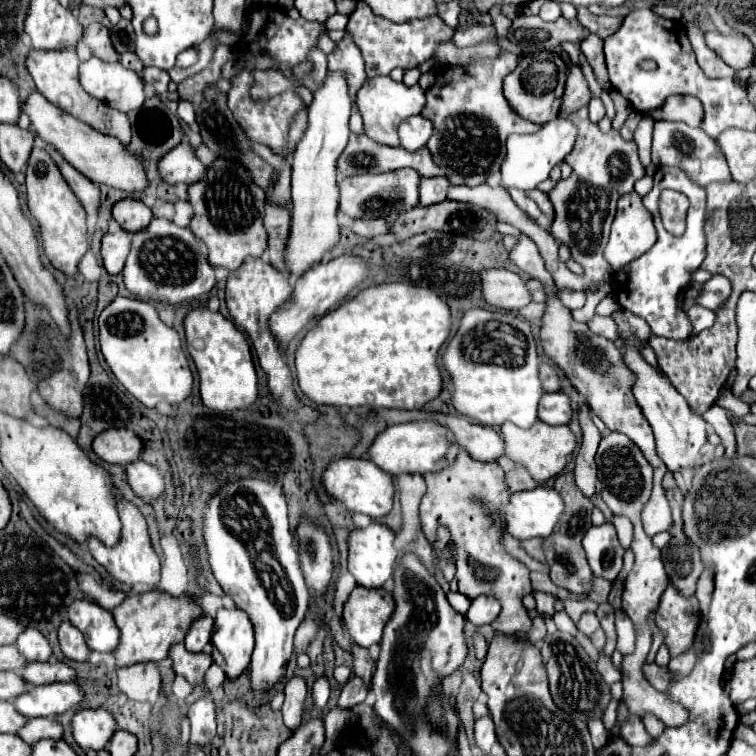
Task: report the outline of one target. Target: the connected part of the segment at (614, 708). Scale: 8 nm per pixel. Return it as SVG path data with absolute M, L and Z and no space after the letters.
M610 700L608 708L604 710L602 722L604 722L606 730L612 730L612 728L616 726L616 718L618 718L618 706L620 706L620 702L618 702L618 700Z

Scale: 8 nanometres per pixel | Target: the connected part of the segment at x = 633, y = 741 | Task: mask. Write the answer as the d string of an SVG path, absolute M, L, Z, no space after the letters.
M628 714L626 722L624 722L622 728L620 728L620 734L622 734L622 738L624 738L630 746L636 746L636 744L644 746L644 742L648 742L648 738L652 738L652 736L646 732L646 728L644 728L642 718L636 716L636 714Z

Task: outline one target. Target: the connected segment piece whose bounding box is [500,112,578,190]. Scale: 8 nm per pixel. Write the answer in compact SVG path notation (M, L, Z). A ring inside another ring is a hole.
M560 112L552 122L546 122L534 134L512 134L506 142L508 154L500 170L500 186L504 188L520 188L532 190L540 182L544 182L554 166L558 166L574 148L578 136L578 128L572 124L566 112Z

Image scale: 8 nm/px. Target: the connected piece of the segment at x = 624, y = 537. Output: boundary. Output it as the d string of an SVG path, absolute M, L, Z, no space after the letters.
M614 516L614 520L612 520L612 524L616 526L616 530L618 530L618 538L620 538L620 544L622 544L622 548L630 548L632 546L632 522L628 520L628 518L624 518L624 516Z

